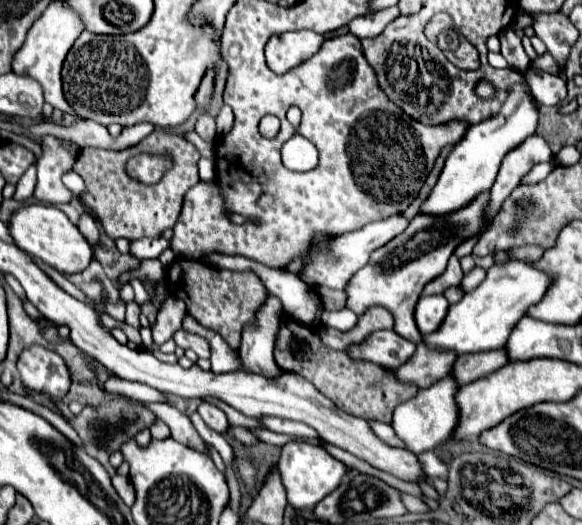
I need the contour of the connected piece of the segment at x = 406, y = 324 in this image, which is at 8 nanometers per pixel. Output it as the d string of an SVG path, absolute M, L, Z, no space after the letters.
M483 191L469 205L453 213L447 215L419 213L415 219L411 219L407 231L391 239L385 247L377 249L371 255L369 265L363 267L355 275L355 279L351 279L351 287L347 287L347 309L355 311L357 315L363 315L369 307L383 305L395 317L393 331L411 343L419 343L421 335L413 319L415 303L419 301L423 287L445 271L447 261L455 247L475 235L481 235L491 225L487 203L489 191Z

